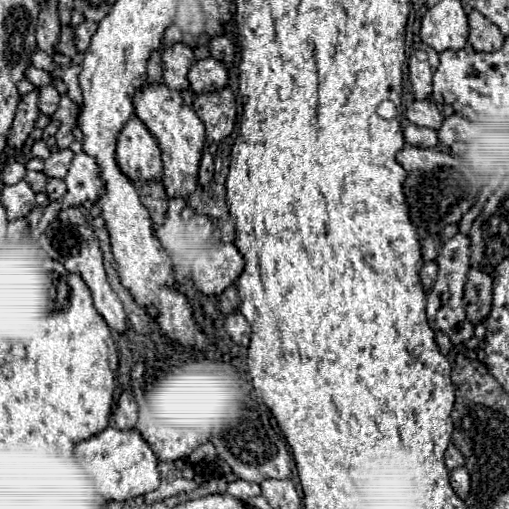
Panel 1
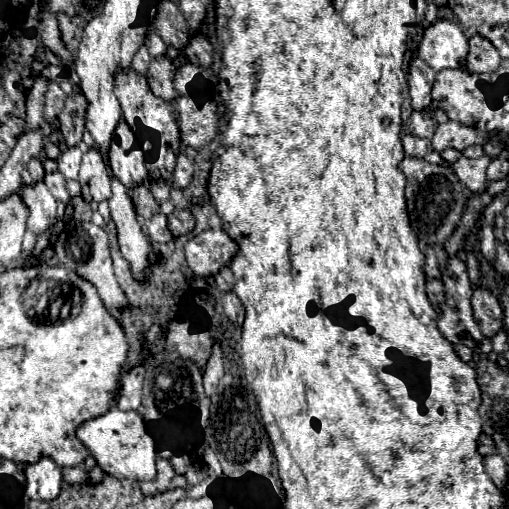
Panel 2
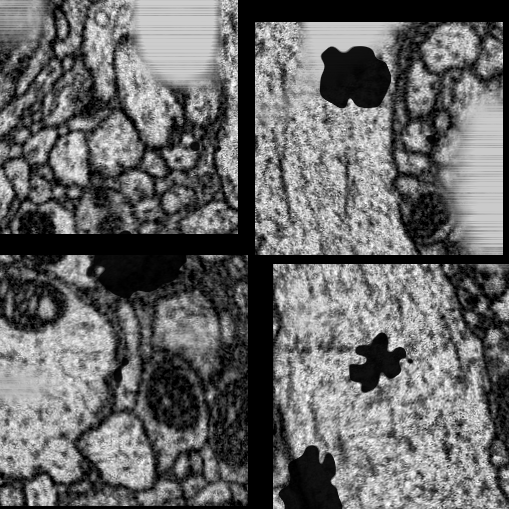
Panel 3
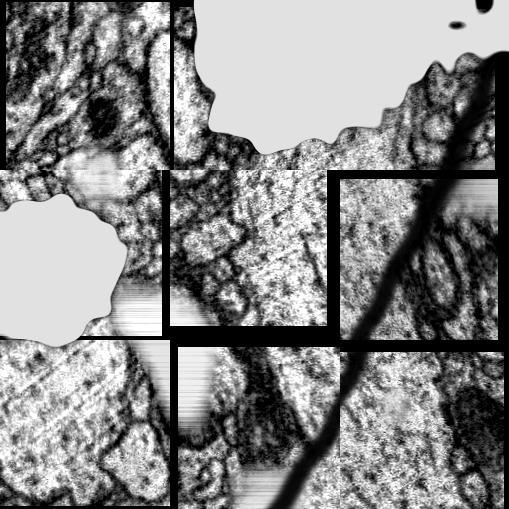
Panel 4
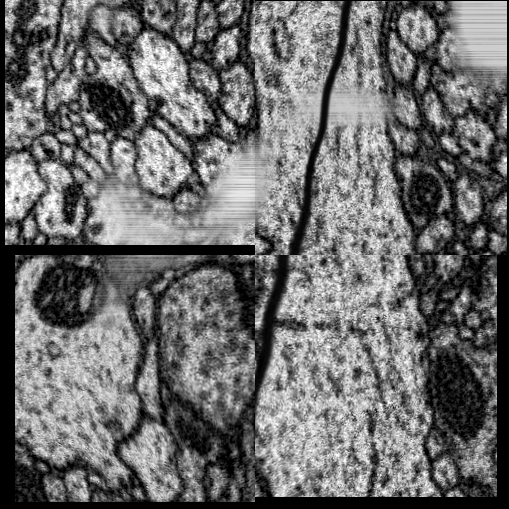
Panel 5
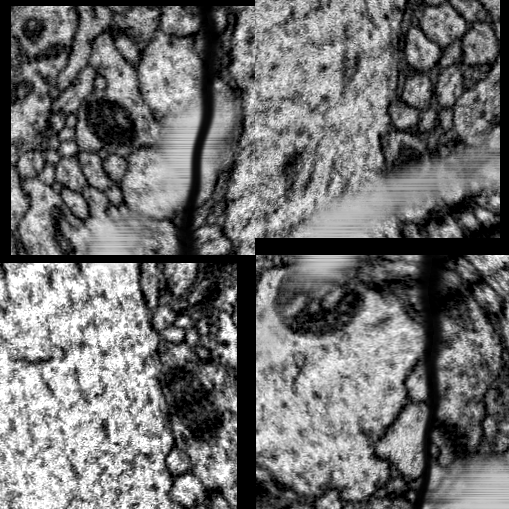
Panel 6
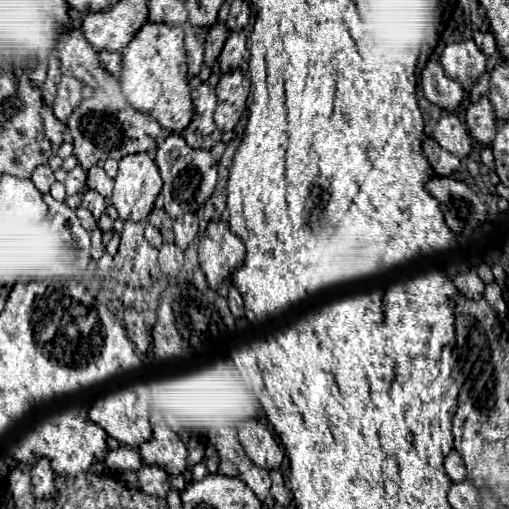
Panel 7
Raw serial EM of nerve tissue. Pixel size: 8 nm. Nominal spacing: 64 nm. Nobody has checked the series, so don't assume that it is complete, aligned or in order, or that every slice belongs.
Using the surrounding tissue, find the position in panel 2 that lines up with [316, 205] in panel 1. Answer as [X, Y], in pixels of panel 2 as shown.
[328, 213]

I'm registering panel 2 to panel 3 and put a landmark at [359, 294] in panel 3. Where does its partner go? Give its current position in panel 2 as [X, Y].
[325, 292]

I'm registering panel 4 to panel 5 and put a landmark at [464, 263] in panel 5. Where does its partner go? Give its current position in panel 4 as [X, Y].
[456, 280]

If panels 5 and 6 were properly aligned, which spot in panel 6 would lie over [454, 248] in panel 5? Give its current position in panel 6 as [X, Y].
[440, 221]

